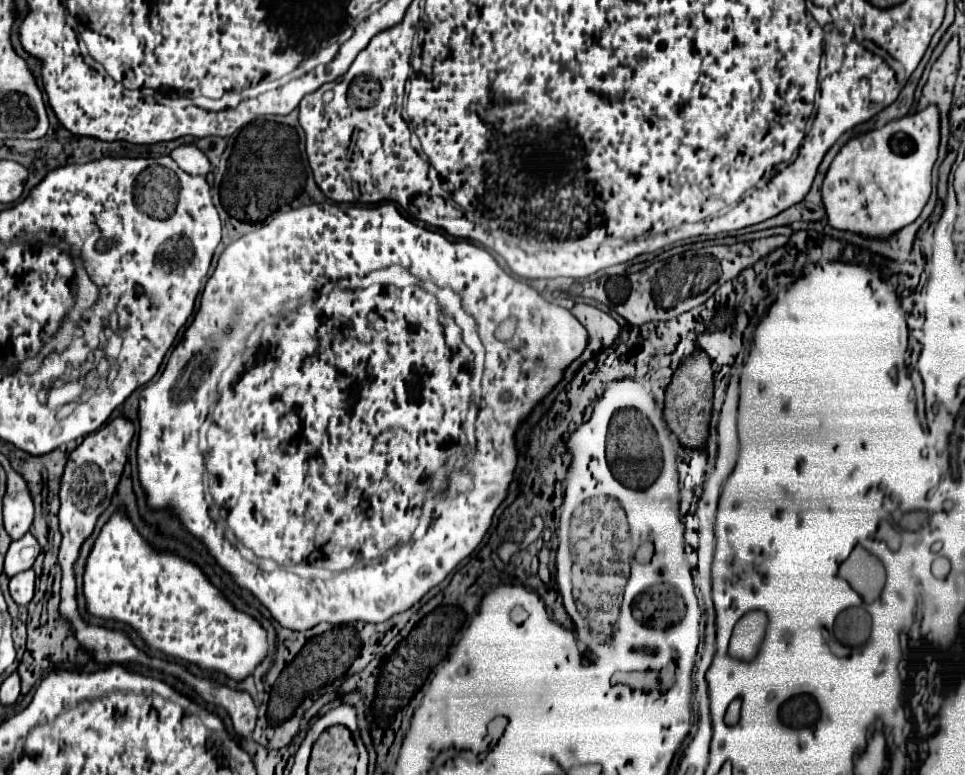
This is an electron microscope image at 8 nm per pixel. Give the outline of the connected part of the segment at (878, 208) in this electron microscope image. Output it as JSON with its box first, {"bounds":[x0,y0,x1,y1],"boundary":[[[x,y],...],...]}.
{"bounds":[822,105,940,239],"boundary":[[[936,105],[894,119],[850,139],[834,157],[822,183],[828,225],[864,239],[890,239],[914,223],[932,193],[932,167],[938,159],[940,113]]]}

